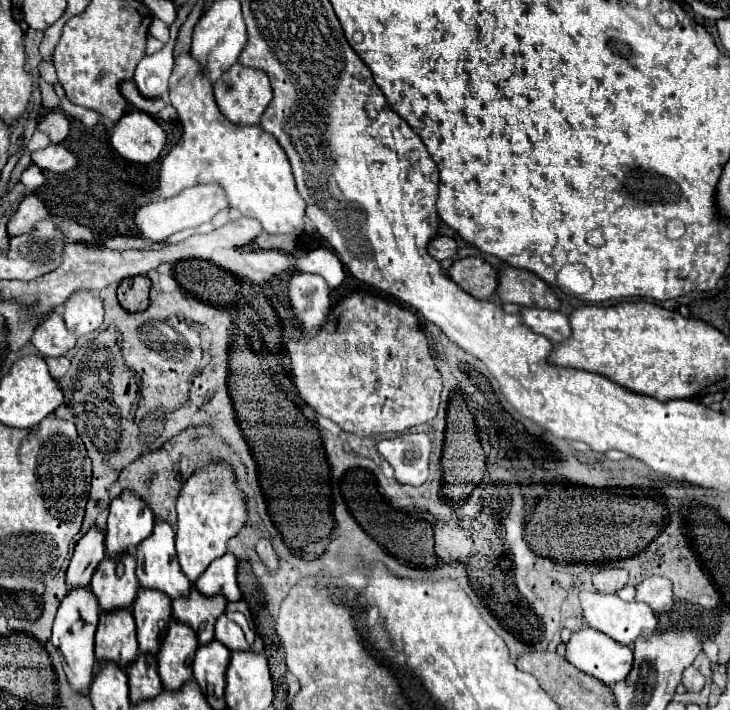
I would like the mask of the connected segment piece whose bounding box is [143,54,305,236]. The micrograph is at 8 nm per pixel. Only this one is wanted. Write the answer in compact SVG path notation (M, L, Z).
M189 54L175 58L169 98L183 122L183 136L163 158L155 190L143 196L149 202L169 200L183 188L195 184L219 184L225 190L229 206L237 208L247 218L259 220L267 234L303 234L305 200L295 188L285 150L271 134L261 130L261 126L231 124L215 104L211 82L201 76L199 64Z

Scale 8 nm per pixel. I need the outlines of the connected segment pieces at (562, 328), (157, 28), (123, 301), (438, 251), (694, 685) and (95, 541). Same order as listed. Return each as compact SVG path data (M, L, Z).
M523 308L521 316L523 316L523 322L533 332L547 336L555 344L561 344L565 338L571 338L569 318L561 312L539 310L539 308Z
M153 18L151 26L149 26L149 34L155 36L155 38L159 38L163 44L169 42L169 28L161 20L157 20L157 18Z
M135 276L129 280L123 280L117 298L119 304L127 312L141 312L149 308L149 290L151 290L151 280L147 276Z
M437 236L431 240L431 246L429 246L429 254L435 258L435 260L447 260L447 258L453 258L457 254L459 246L453 238L449 236Z
M689 666L689 668L683 672L681 684L685 686L687 692L695 692L697 688L703 688L703 686L705 686L705 676L703 676L699 670L695 670L693 666Z
M91 528L75 546L73 558L69 562L65 582L69 588L87 588L95 568L105 556L105 534L97 528Z

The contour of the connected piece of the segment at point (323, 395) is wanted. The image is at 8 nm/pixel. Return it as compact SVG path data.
M353 292L329 310L323 328L311 340L287 340L285 352L291 358L293 384L299 396L321 416L331 418L341 430L361 438L401 434L411 426L435 418L441 394L441 372L431 356L429 340L421 328L419 316L399 304L369 294Z

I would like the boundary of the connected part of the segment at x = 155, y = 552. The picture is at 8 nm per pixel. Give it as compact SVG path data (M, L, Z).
M157 522L153 528L153 534L143 540L143 544L137 546L135 550L135 560L137 560L137 578L141 588L149 588L149 590L159 590L163 594L167 594L169 598L187 598L191 594L191 582L187 580L187 576L183 576L179 564L177 564L177 556L175 556L175 532L169 524L165 522Z

